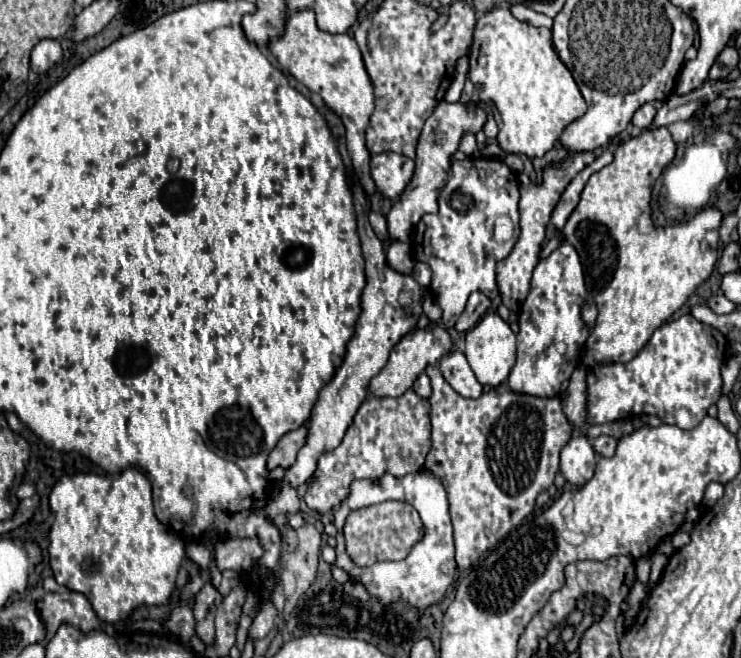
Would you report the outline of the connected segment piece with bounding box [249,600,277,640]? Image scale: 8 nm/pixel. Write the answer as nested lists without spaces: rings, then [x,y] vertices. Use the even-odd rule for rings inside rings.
[[[265,602],[261,606],[261,610],[257,612],[251,628],[249,628],[249,640],[259,640],[259,638],[265,638],[269,634],[269,630],[273,628],[273,618],[275,618],[277,610],[273,606],[273,602]]]

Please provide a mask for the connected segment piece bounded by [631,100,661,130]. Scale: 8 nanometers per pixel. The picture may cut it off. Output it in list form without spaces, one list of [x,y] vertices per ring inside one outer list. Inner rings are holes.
[[[659,100],[643,104],[643,106],[635,112],[635,116],[633,116],[633,120],[631,120],[631,122],[633,122],[633,126],[635,126],[635,128],[639,128],[639,130],[649,128],[649,126],[651,126],[651,120],[655,118],[655,112],[659,110],[659,106],[661,106],[661,102],[659,102]]]

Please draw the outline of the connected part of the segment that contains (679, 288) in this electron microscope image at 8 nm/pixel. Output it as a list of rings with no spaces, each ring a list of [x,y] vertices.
[[[665,126],[645,130],[639,136],[623,140],[613,150],[613,162],[591,174],[581,192],[577,208],[571,212],[565,228],[561,230],[563,238],[577,250],[581,258],[587,292],[591,294],[599,310],[595,326],[585,342],[587,350],[583,350],[583,354],[593,364],[633,360],[647,344],[655,328],[665,324],[687,302],[695,288],[709,278],[717,262],[717,238],[723,220],[723,214],[719,210],[707,208],[699,212],[693,220],[667,228],[655,228],[651,222],[651,190],[659,174],[673,160],[675,148],[677,146]]]

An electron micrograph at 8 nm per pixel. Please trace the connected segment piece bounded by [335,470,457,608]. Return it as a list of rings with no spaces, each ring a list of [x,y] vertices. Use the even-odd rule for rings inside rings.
[[[419,470],[419,472],[407,474],[403,478],[395,478],[391,474],[385,474],[379,484],[375,484],[371,480],[355,480],[351,484],[351,494],[335,510],[335,526],[339,530],[337,548],[335,548],[335,552],[337,552],[337,562],[335,564],[339,568],[343,568],[345,572],[349,572],[349,576],[353,580],[361,582],[369,590],[369,594],[379,598],[383,604],[405,600],[411,606],[427,608],[431,604],[437,604],[445,596],[445,590],[451,586],[451,582],[455,578],[457,564],[455,564],[453,528],[451,528],[451,518],[449,518],[447,494],[445,494],[445,488],[439,482],[439,478],[435,478],[427,470]],[[385,500],[403,500],[403,502],[411,504],[421,516],[421,522],[425,526],[425,538],[421,538],[413,546],[413,550],[399,562],[375,562],[367,568],[361,568],[347,556],[343,535],[345,516],[351,510],[373,506],[373,504],[379,504],[379,502],[385,502]]]

